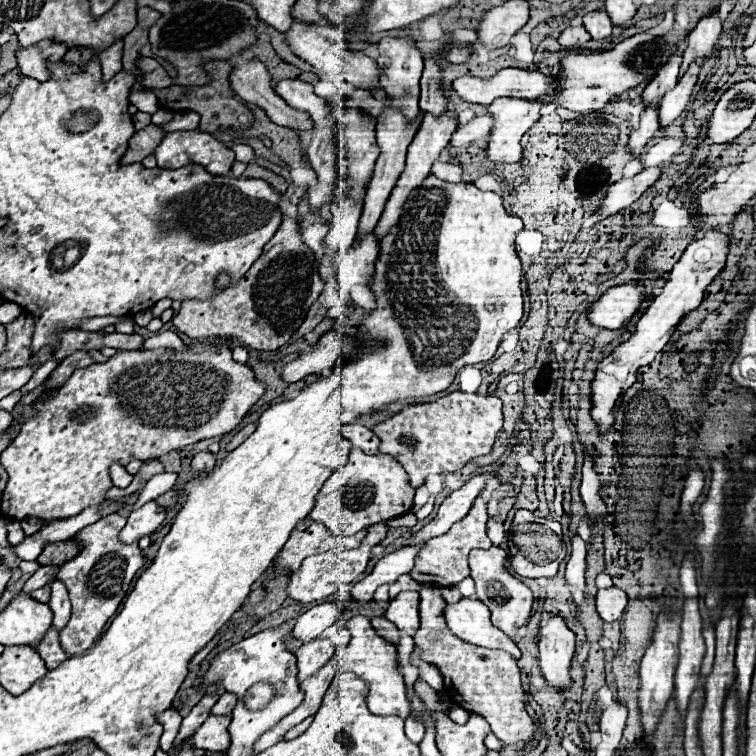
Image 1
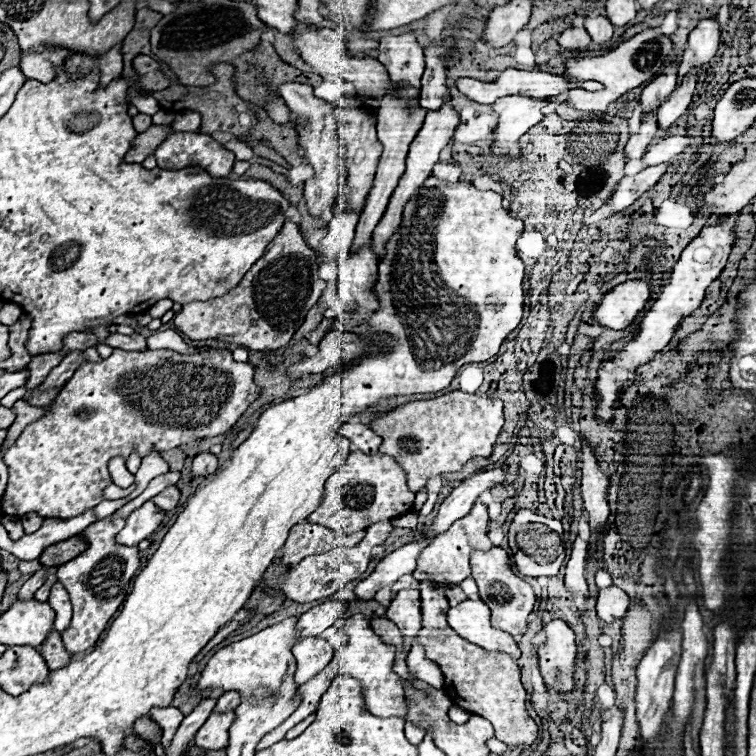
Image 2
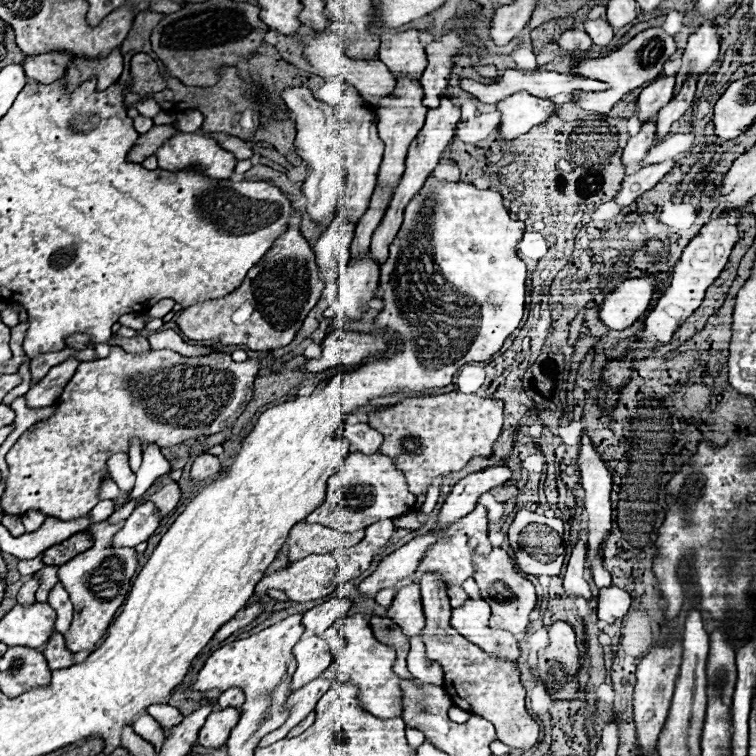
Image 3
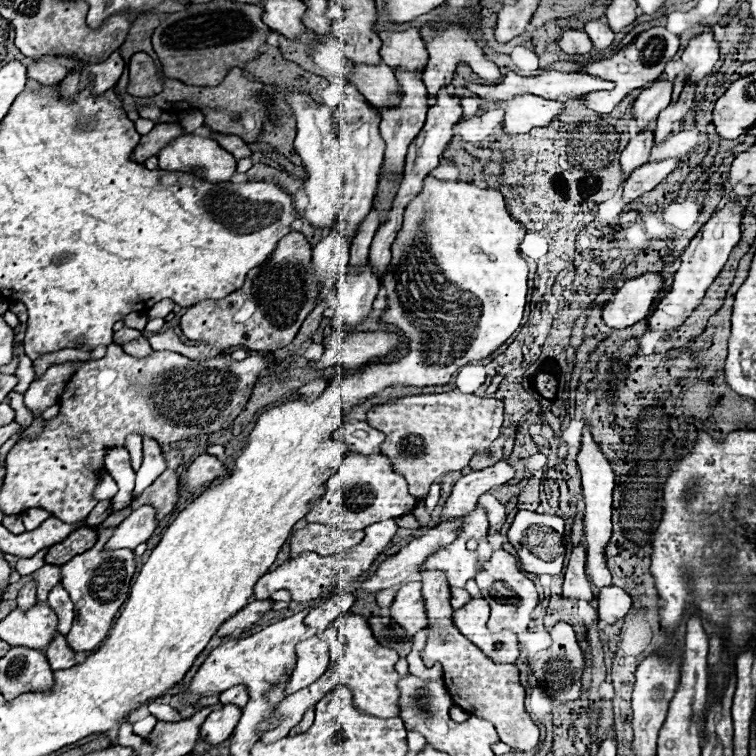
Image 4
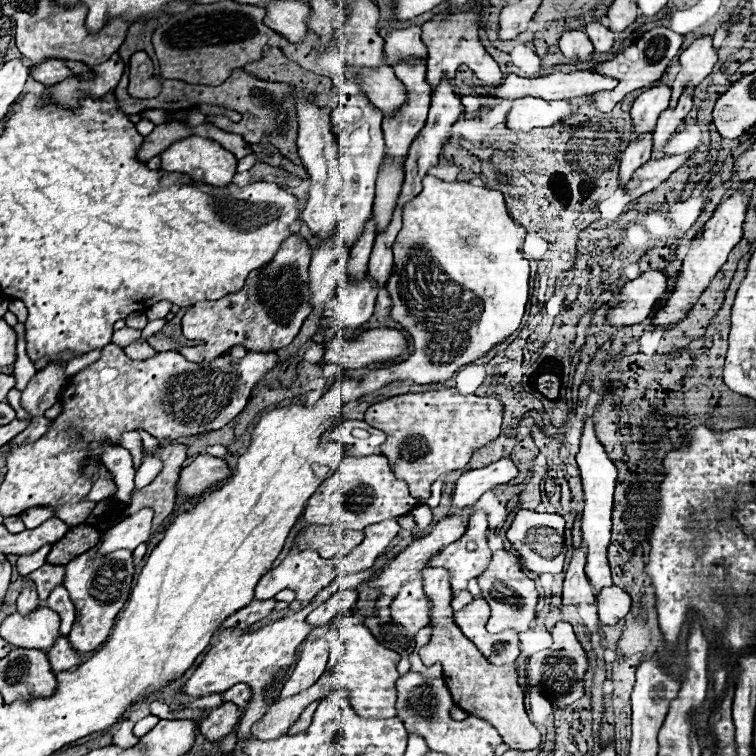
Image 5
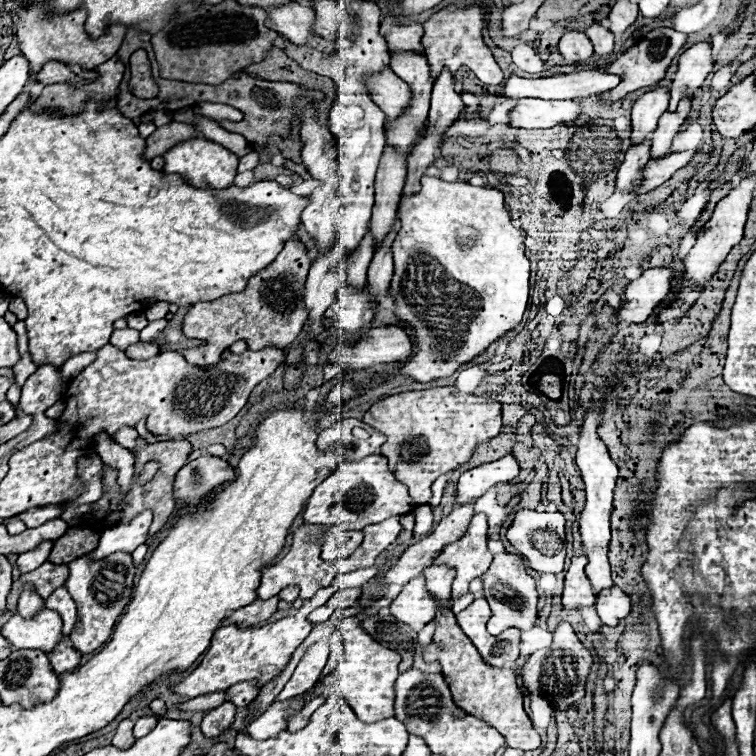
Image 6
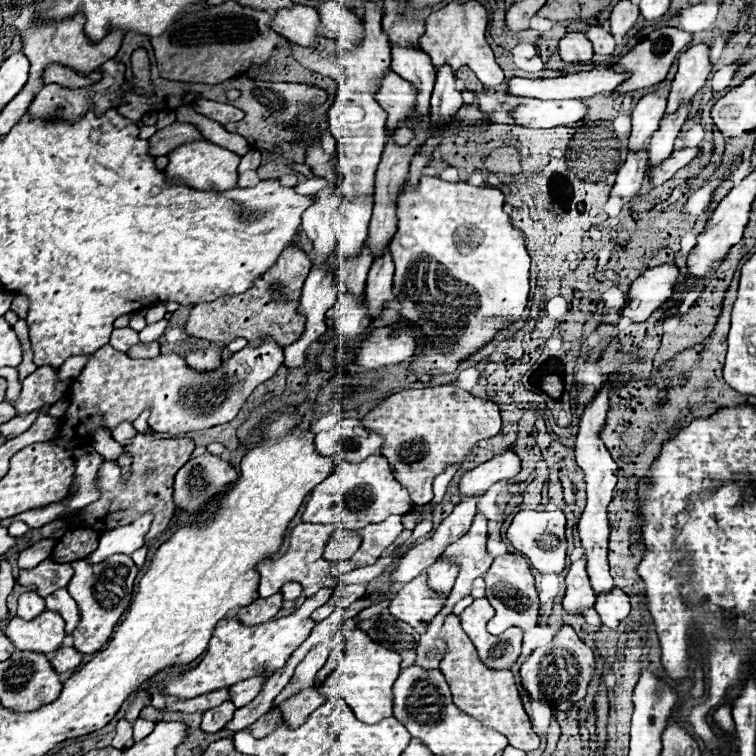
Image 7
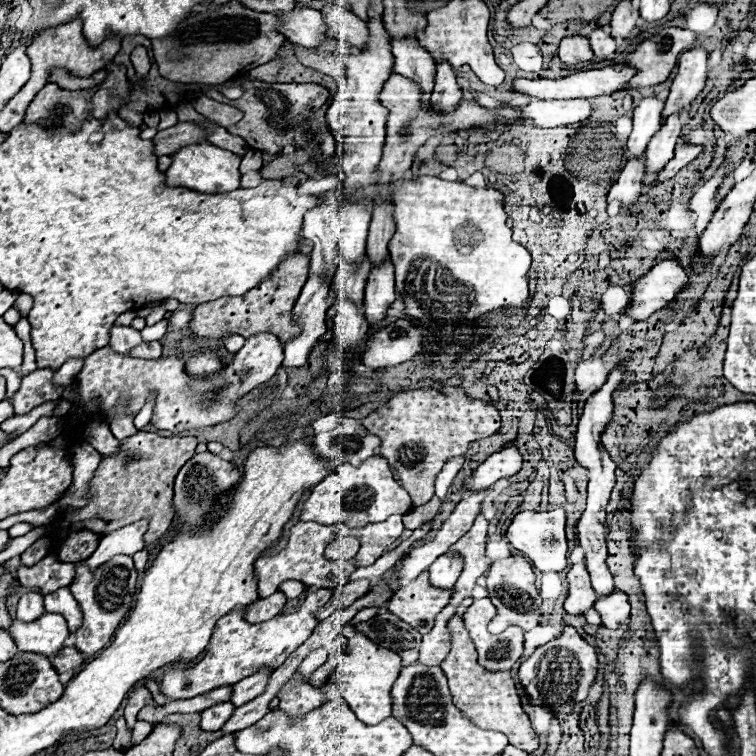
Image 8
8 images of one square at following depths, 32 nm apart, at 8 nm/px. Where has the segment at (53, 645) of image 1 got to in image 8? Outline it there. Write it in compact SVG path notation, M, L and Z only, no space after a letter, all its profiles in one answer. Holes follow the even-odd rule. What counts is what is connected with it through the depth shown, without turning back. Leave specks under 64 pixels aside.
M66 646L64 650L60 650L60 654L56 658L50 660L52 666L62 674L68 670L78 670L84 662L84 656L74 648L74 646Z

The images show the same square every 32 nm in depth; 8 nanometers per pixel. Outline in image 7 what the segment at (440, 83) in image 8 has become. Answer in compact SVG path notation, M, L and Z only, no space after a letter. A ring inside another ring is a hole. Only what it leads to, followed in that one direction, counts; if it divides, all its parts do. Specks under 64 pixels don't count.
M440 66L432 92L430 114L434 118L450 118L462 106L462 92L456 90L456 76L450 66Z

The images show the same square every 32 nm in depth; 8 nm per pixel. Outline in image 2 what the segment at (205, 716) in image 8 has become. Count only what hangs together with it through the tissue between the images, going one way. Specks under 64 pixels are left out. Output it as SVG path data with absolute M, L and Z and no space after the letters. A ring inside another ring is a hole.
M234 710L222 712L222 714L210 714L206 724L198 730L194 744L200 748L208 748L208 750L222 750L228 746L228 730L234 722L236 714Z

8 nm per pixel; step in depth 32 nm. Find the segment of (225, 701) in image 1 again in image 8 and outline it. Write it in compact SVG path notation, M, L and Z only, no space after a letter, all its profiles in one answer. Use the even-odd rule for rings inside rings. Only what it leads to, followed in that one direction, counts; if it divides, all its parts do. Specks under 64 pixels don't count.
M262 668L262 670L258 670L258 674L252 674L250 678L236 682L234 684L234 696L230 702L238 708L238 706L254 700L256 696L260 696L266 690L270 676L272 676L272 668Z

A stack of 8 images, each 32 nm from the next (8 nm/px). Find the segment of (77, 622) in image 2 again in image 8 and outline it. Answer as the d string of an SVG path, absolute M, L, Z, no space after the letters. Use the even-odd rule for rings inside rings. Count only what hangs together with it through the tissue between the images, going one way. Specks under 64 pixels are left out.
M114 556L110 562L104 566L96 568L90 572L84 562L76 564L76 578L70 584L70 590L74 598L80 602L80 608L84 612L84 622L80 630L74 632L74 646L86 654L86 656L96 656L102 648L108 646L112 640L116 628L124 620L124 616L130 612L134 606L134 596L136 596L136 568L132 564L130 556Z

